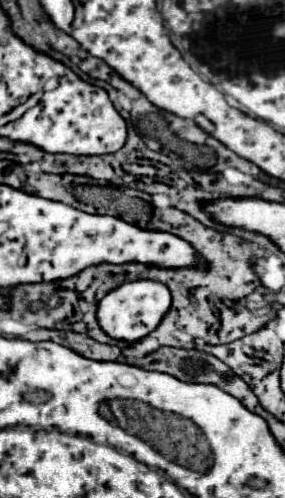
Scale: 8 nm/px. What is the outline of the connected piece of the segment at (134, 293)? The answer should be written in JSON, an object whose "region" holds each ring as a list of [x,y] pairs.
{"region":[[[135,280],[109,290],[109,294],[101,298],[101,302],[97,304],[97,320],[101,330],[105,330],[111,338],[135,342],[145,338],[149,332],[153,332],[159,326],[169,306],[171,306],[171,294],[165,284],[151,282],[151,280]]]}

